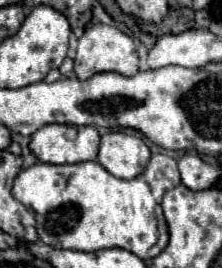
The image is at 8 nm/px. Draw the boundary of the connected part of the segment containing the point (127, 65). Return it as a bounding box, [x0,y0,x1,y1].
[74,25,138,79]

